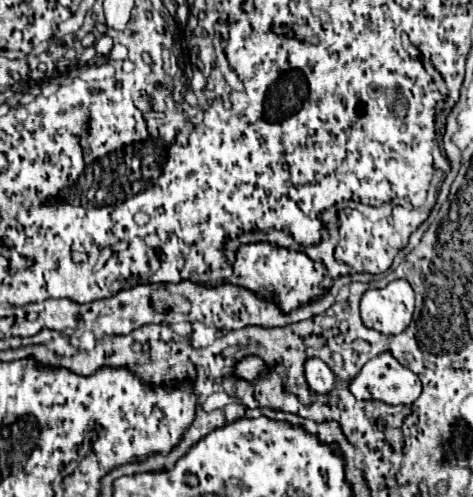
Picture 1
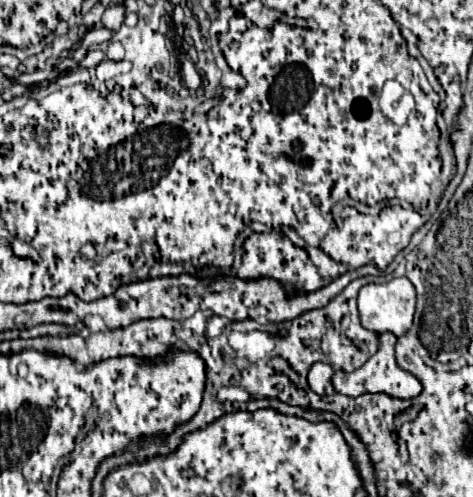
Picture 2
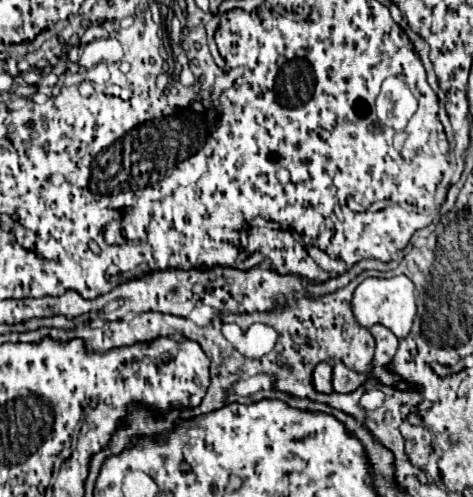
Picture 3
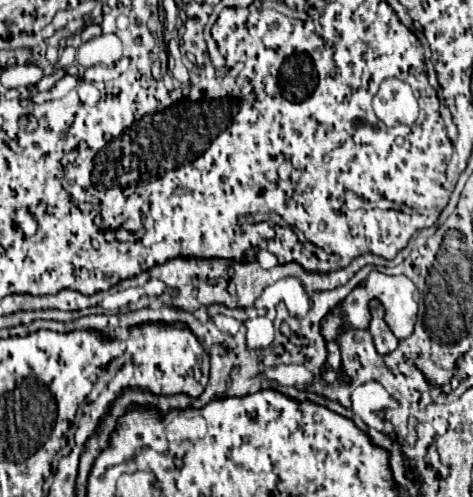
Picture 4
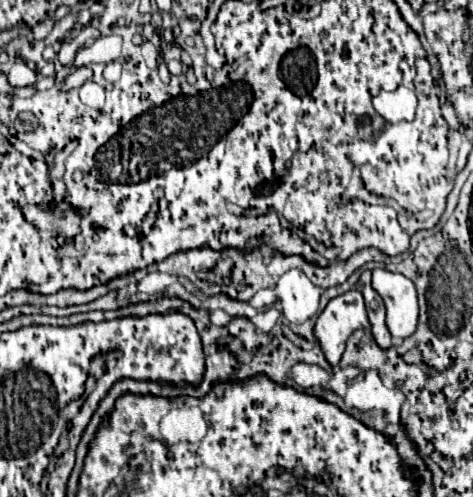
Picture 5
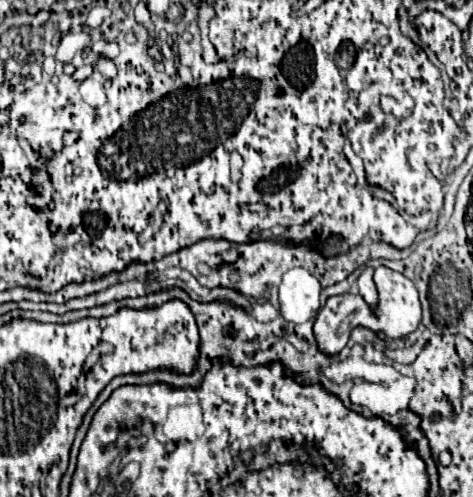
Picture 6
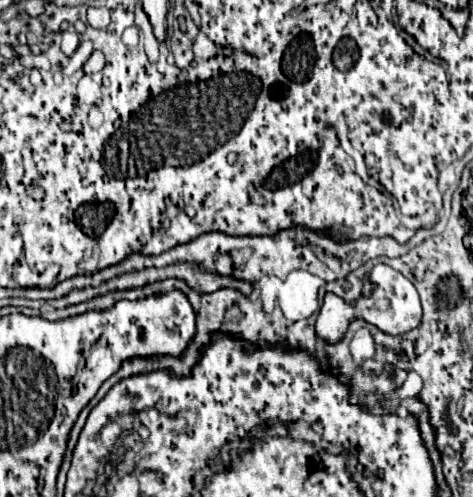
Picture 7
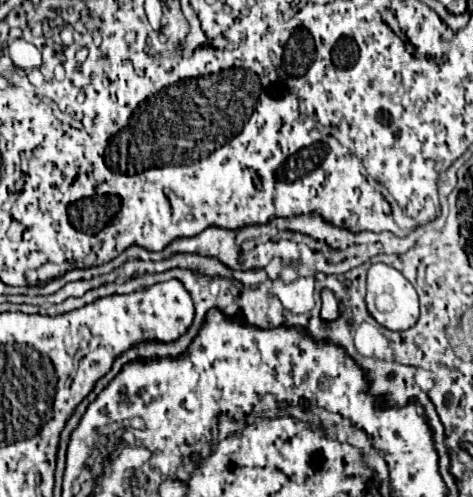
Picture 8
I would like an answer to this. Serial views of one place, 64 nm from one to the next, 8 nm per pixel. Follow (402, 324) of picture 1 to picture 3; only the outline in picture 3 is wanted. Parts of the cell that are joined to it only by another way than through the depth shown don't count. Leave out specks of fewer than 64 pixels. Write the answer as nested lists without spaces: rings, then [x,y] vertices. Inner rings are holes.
[[[406,276],[394,278],[366,278],[352,296],[352,312],[360,326],[370,328],[376,322],[390,328],[398,338],[406,338],[412,328],[412,320],[416,316],[416,298],[414,298],[414,284]]]

